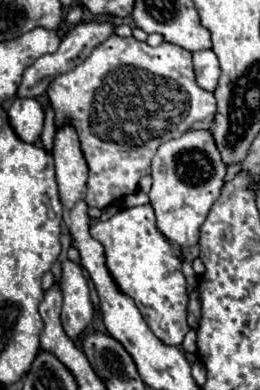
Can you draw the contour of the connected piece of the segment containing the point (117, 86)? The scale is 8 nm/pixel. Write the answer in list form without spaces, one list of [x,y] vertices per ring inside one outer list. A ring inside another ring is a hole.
[[[115,34],[99,44],[83,64],[71,72],[59,74],[49,84],[47,96],[59,120],[65,116],[73,120],[73,126],[81,140],[81,150],[89,164],[85,202],[87,206],[95,208],[107,208],[111,202],[133,194],[141,176],[151,174],[151,160],[163,142],[177,138],[187,130],[211,130],[217,114],[215,96],[199,88],[195,82],[189,50],[167,42],[153,48],[147,42],[139,42],[135,38],[119,38]]]

